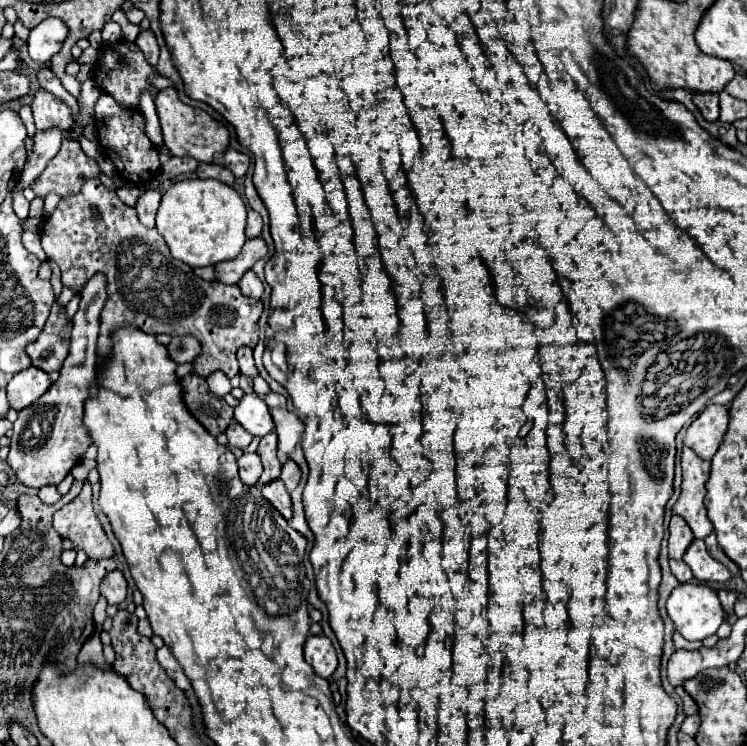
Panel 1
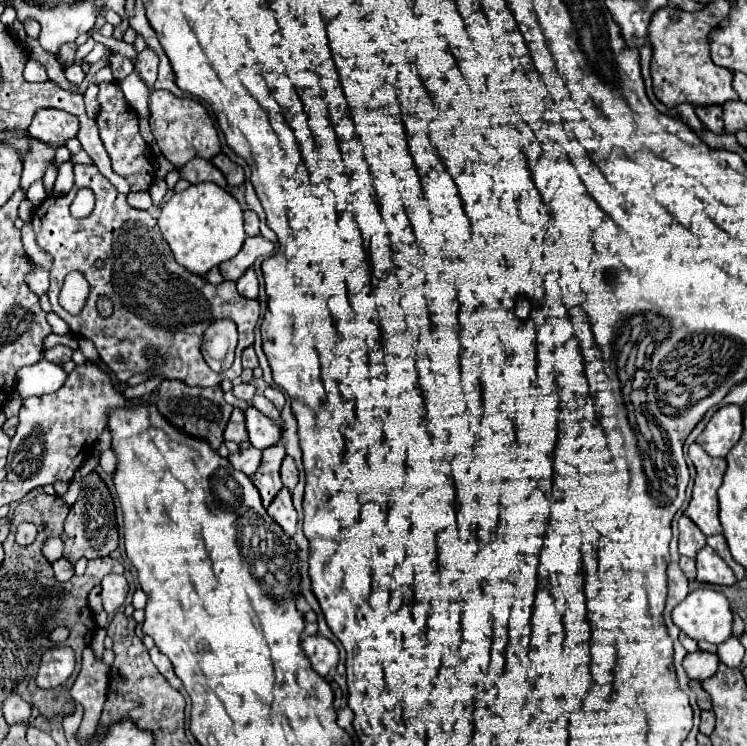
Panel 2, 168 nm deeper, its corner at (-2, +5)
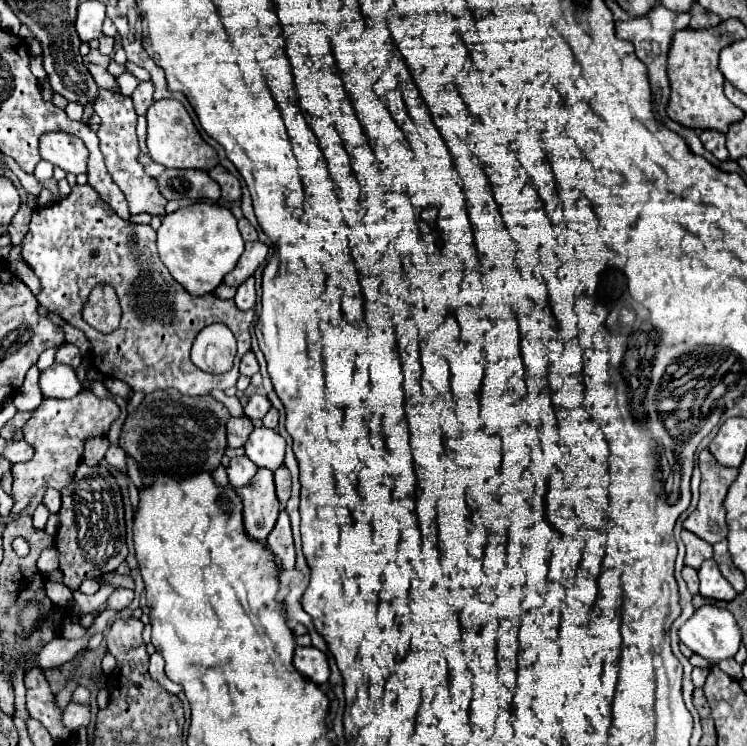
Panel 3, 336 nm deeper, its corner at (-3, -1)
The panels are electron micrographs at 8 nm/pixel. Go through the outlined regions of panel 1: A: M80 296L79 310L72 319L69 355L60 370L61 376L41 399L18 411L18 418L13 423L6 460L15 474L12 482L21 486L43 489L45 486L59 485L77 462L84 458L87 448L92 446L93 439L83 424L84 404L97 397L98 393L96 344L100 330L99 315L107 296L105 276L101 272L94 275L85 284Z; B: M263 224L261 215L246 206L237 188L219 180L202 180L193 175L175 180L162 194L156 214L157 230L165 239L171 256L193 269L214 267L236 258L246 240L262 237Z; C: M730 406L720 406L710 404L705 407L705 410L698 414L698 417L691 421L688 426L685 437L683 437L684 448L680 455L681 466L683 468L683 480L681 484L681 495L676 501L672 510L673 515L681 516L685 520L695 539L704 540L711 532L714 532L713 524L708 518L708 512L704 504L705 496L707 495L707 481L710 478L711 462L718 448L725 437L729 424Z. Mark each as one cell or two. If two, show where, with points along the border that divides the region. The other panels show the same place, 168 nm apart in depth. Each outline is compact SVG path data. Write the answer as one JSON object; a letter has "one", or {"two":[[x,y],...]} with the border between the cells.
{"A":"one","B":{"two":[[248,207],[244,228],[244,233],[248,238]]},"C":{"two":[[684,446],[687,445],[699,456],[709,461]]}}

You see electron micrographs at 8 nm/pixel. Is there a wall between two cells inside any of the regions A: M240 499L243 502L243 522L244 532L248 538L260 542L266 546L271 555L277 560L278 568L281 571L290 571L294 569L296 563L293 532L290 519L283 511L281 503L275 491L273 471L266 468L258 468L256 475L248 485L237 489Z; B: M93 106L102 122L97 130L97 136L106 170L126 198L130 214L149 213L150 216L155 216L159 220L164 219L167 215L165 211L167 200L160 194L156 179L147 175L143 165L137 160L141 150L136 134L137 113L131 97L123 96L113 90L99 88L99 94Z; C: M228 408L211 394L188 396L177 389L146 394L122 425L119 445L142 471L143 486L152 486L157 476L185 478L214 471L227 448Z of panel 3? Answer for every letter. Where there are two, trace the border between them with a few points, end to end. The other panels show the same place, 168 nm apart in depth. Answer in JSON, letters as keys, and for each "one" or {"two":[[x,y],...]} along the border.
{"A":{"two":[[282,509],[278,513],[275,525],[268,533],[266,545]]},"B":"one","C":"one"}

